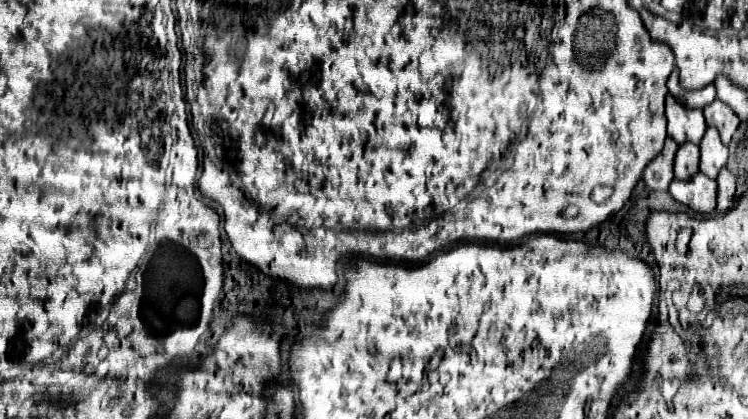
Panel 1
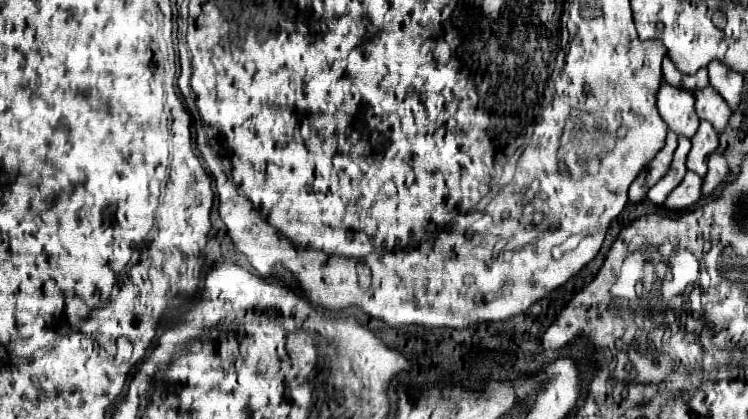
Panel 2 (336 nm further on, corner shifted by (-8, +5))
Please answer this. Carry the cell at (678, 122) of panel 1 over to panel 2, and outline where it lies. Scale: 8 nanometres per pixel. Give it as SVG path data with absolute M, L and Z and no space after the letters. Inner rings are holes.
M667 82L661 84L657 90L657 110L663 122L679 136L691 138L697 132L699 118L695 114L695 100L693 92L677 90Z

